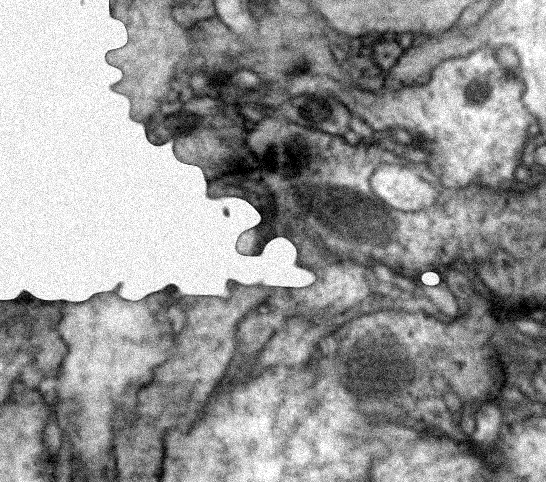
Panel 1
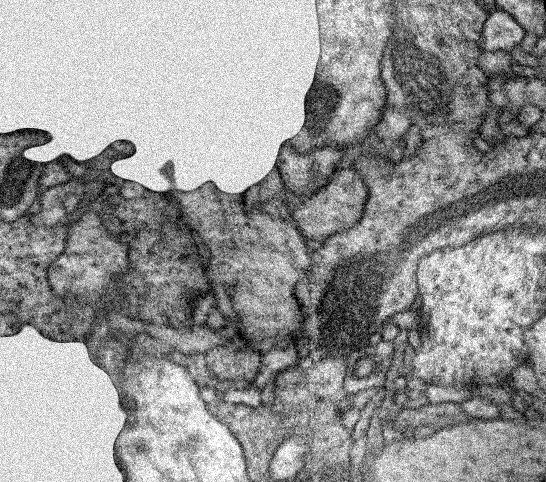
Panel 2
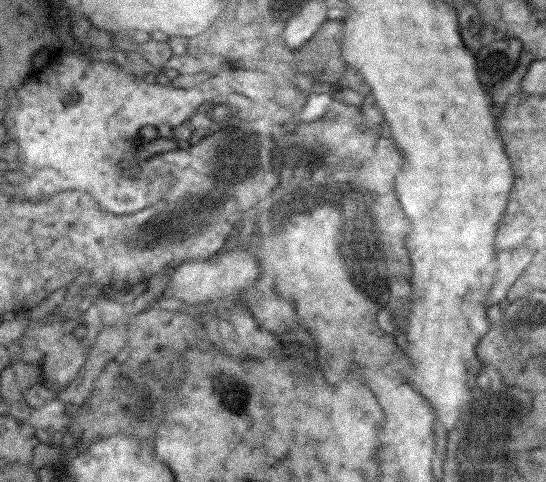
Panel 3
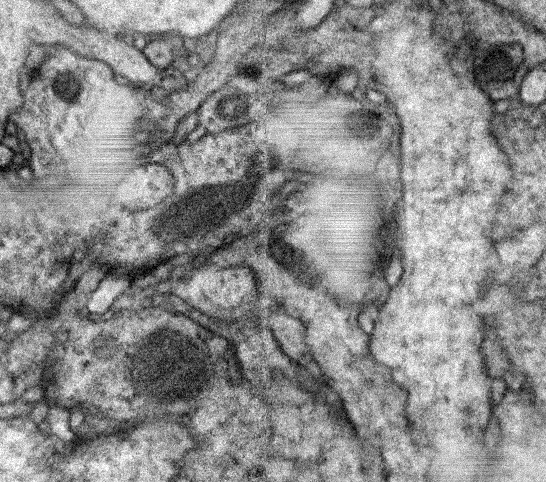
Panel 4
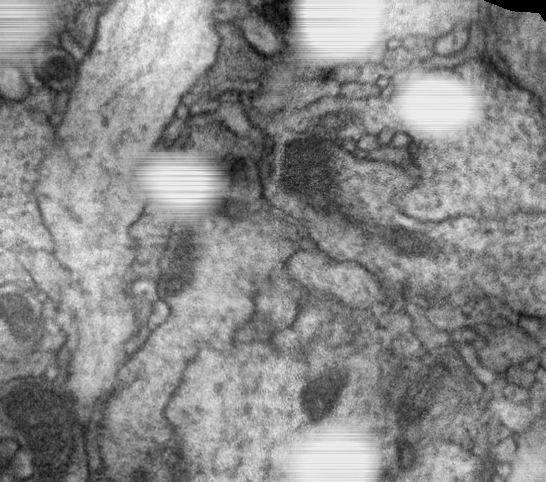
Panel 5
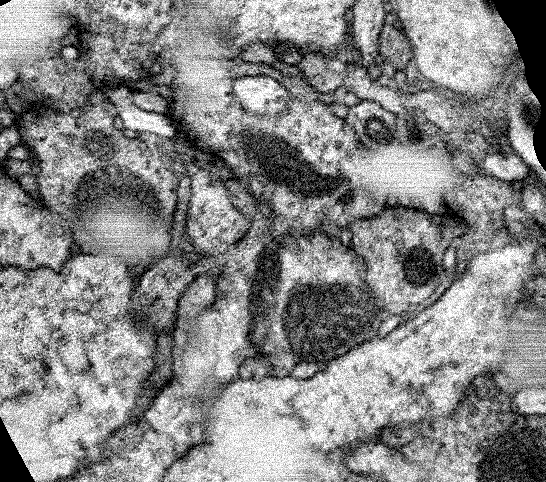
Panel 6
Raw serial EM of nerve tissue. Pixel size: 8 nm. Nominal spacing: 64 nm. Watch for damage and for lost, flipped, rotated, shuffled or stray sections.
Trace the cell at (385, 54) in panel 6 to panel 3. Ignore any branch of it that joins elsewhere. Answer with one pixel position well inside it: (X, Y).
(158, 53)

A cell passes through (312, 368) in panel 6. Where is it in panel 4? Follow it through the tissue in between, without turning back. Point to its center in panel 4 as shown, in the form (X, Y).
(395, 270)

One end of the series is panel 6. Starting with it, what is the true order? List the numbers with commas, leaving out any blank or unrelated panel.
6, 4, 1, 3, 5, 2

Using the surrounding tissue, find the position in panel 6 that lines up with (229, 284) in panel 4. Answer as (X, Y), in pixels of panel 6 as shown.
(224, 221)

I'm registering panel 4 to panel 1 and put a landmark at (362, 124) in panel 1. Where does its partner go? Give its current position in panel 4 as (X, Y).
(183, 124)

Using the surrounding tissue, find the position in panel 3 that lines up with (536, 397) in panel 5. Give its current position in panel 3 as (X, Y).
(14, 399)

